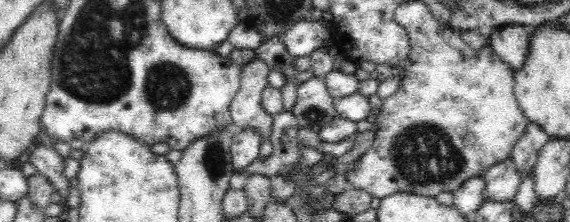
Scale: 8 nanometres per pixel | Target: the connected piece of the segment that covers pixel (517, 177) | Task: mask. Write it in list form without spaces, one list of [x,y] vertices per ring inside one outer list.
[[[511,157],[496,162],[482,175],[485,181],[484,197],[496,202],[511,202],[522,177],[517,163]]]

